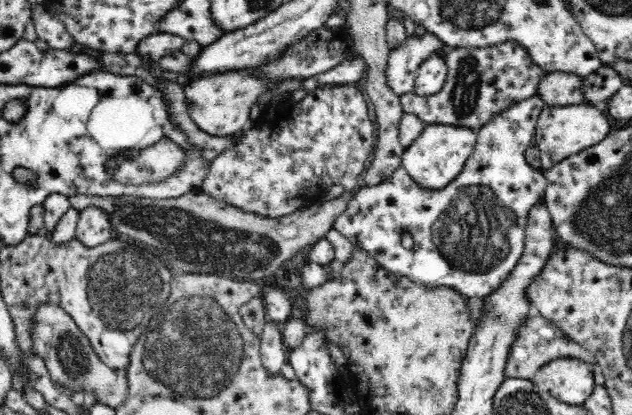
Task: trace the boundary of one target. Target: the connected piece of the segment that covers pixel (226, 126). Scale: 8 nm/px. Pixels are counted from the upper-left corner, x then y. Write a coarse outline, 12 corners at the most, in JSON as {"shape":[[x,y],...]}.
{"shape":[[346,24],[323,25],[259,67],[187,81],[187,115],[233,135],[269,87],[359,59]]}

